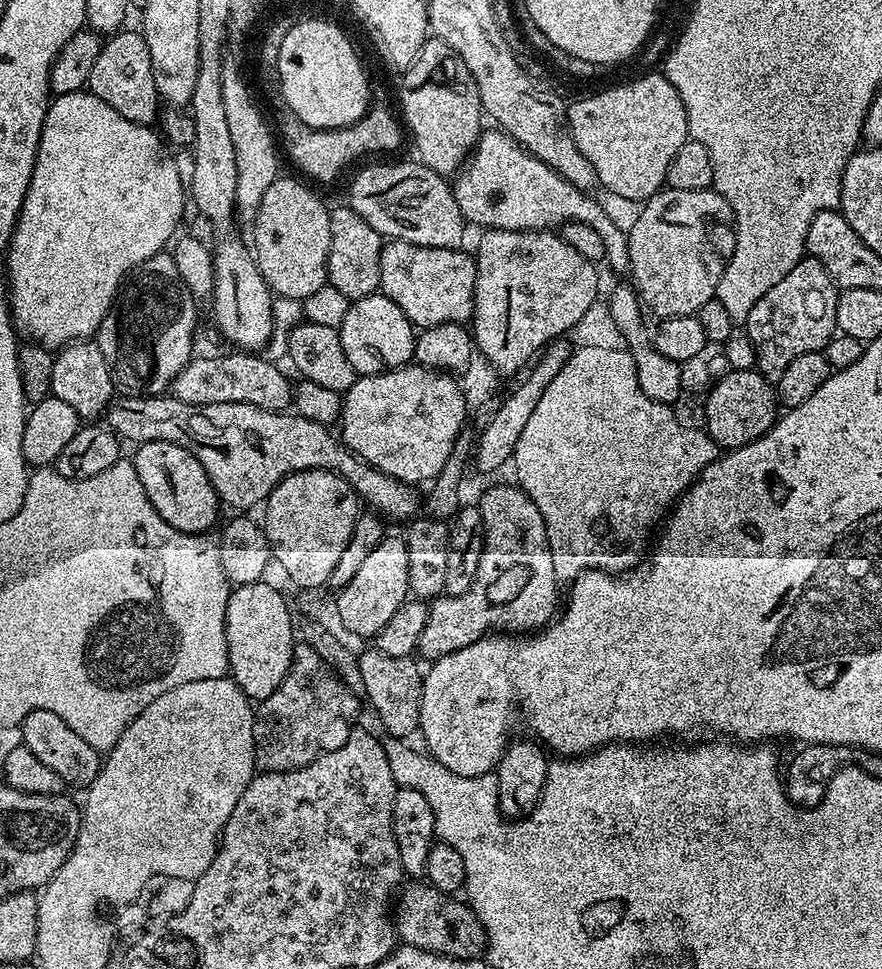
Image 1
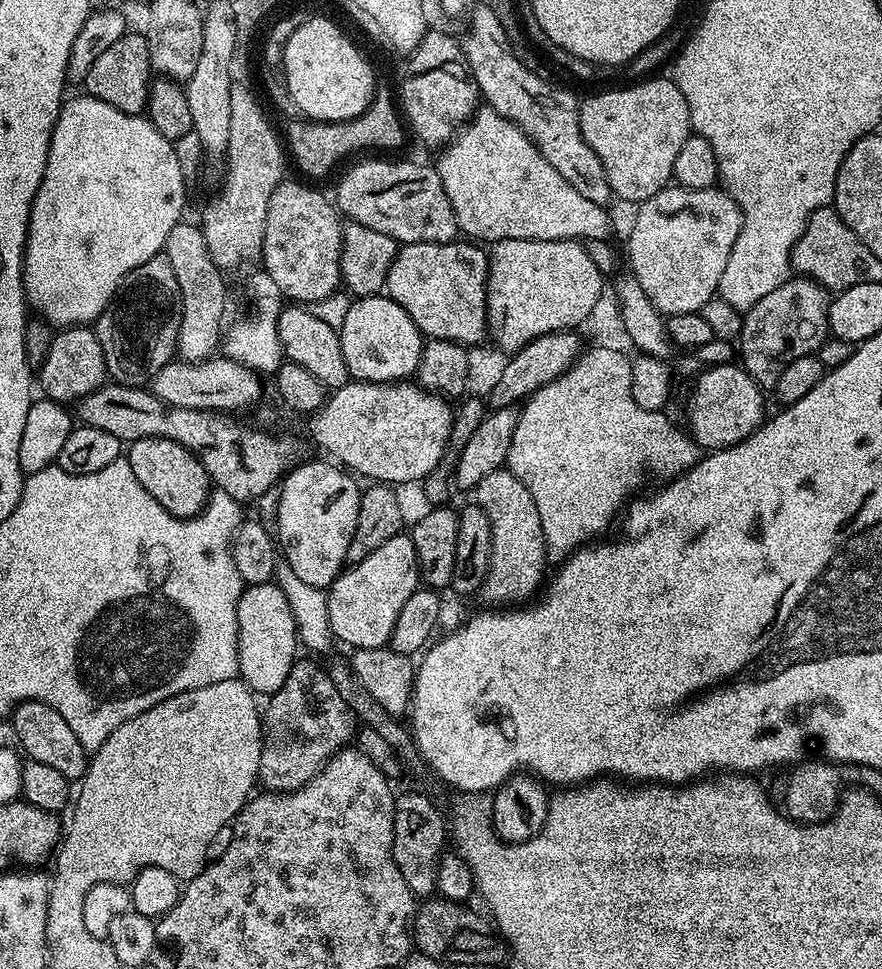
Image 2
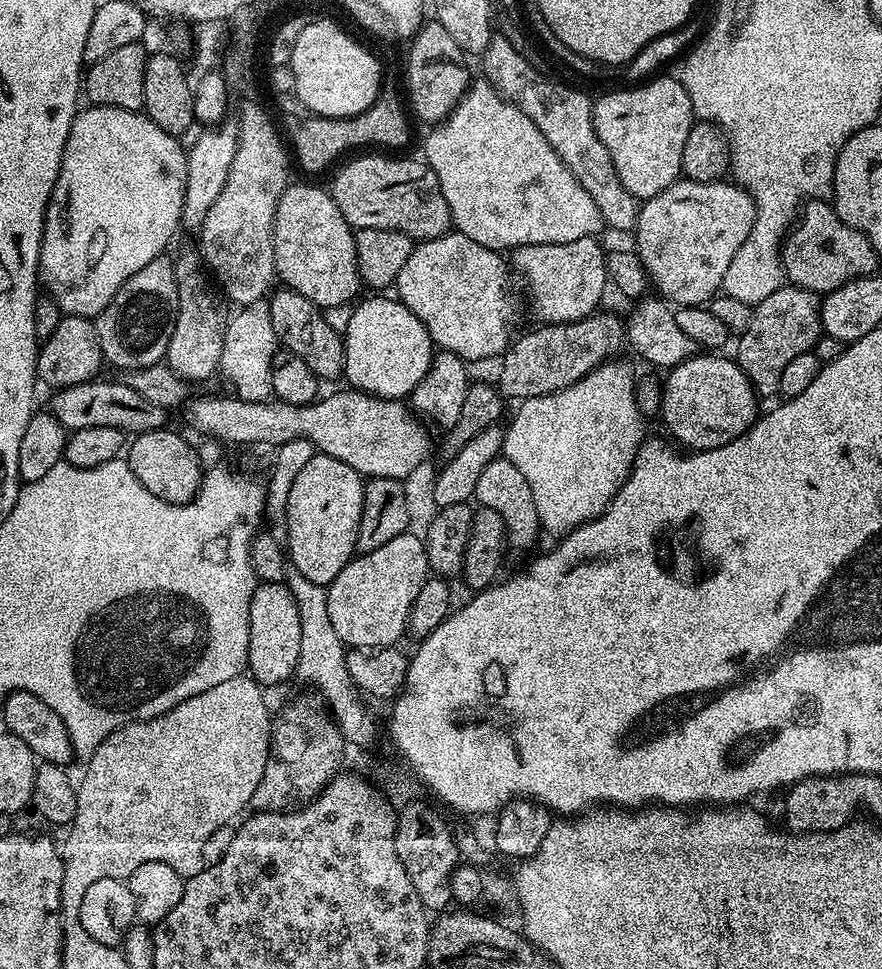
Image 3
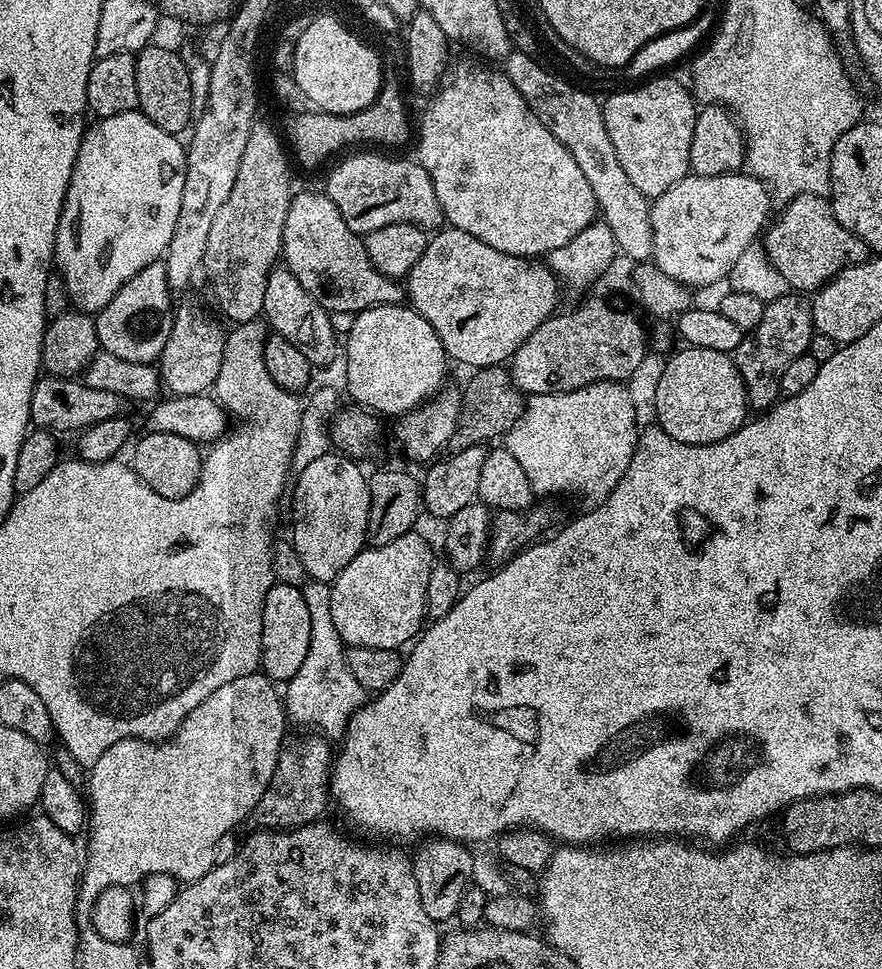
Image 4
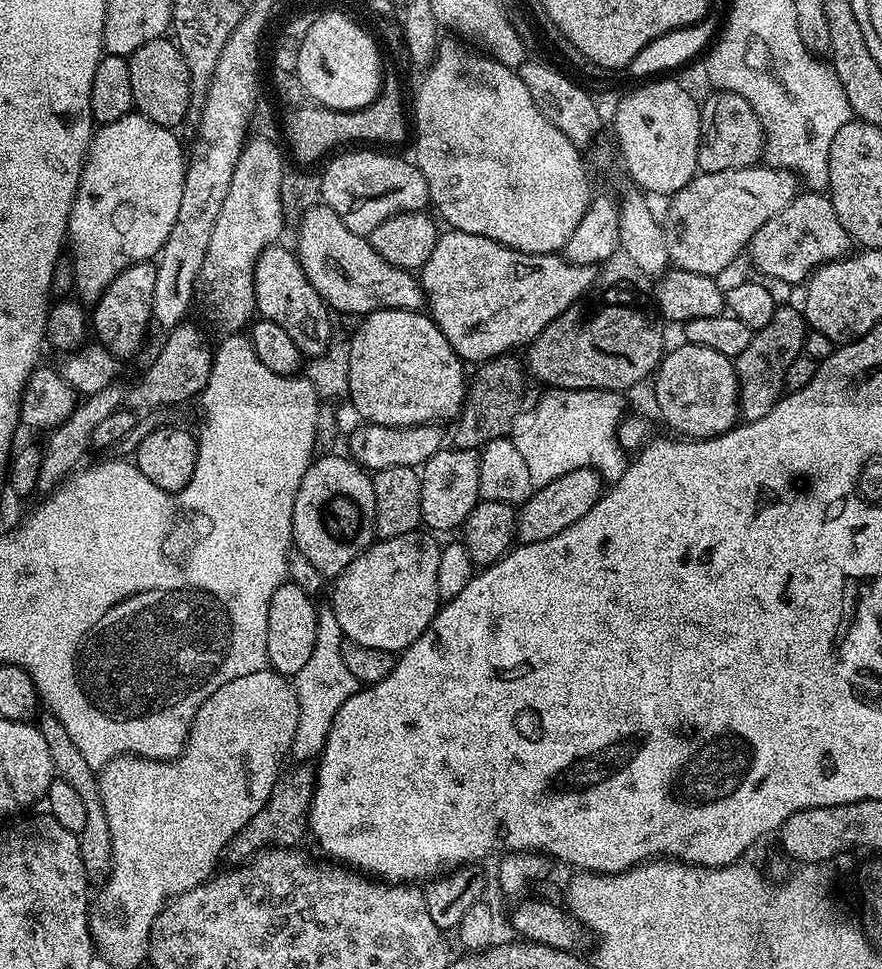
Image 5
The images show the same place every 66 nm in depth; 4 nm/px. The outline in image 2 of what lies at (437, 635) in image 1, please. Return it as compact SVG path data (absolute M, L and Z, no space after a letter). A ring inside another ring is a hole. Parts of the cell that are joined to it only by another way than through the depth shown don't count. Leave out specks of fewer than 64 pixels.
M502 467L482 478L474 490L474 500L492 523L492 553L488 559L482 596L492 606L516 606L531 601L545 583L544 556L547 557L549 551L544 542L542 518L538 518L538 506L534 506L530 490L526 490L526 486L518 482L518 478L507 467Z

